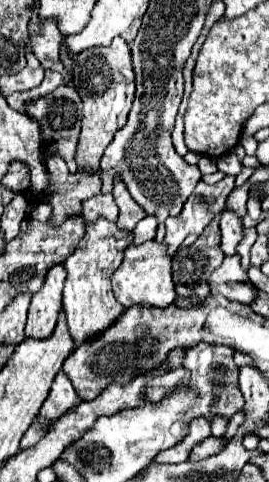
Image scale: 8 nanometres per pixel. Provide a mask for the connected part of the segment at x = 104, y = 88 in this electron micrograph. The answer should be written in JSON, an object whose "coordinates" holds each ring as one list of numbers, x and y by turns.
{"coordinates":[[116,37,110,47,86,49,84,53,80,53,80,57,76,57,72,77,74,77,72,83,84,103,82,131,74,159,80,167,90,167,92,171,100,171,100,159,104,155,104,149,112,143,114,133,126,125,134,99,136,87,134,87,134,71,132,71,132,57,128,43,124,43,122,37]]}

